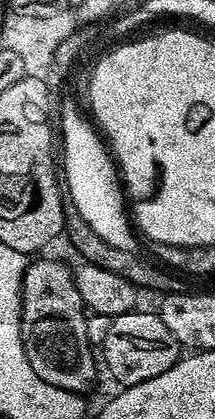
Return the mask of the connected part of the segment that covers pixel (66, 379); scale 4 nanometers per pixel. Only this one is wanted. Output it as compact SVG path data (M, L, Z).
M33 259L29 263L28 269L24 272L24 285L20 291L20 333L22 334L22 342L26 350L26 358L30 358L30 366L34 366L34 374L38 374L38 378L42 378L46 382L50 382L50 386L58 386L62 390L70 390L71 392L87 393L87 388L96 380L96 364L98 368L98 360L92 357L94 345L86 338L86 322L88 316L82 298L78 294L78 286L76 285L76 277L73 269L67 268L60 260L36 260Z

